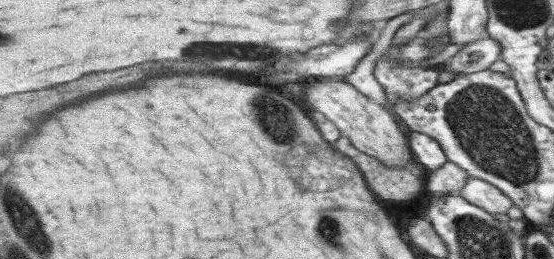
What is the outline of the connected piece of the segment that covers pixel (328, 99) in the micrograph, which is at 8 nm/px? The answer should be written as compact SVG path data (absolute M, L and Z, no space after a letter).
M319 78L306 84L303 96L306 97L304 105L308 105L311 111L325 113L340 128L342 136L349 137L360 151L379 159L387 166L405 167L416 172L416 155L409 144L409 137L398 125L398 119L378 102L362 95L354 85L344 80Z

